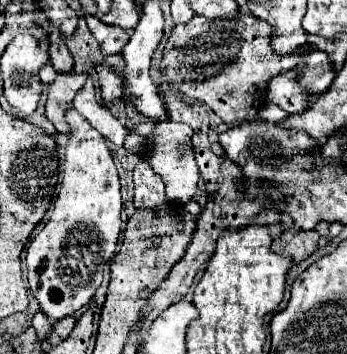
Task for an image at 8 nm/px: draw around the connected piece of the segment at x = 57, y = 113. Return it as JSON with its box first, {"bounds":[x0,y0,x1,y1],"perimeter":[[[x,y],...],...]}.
{"bounds":[47,73,85,133],"perimeter":[[[59,73],[57,79],[49,87],[49,99],[47,99],[47,119],[55,125],[59,133],[69,133],[69,125],[65,121],[67,109],[73,105],[75,95],[85,85],[85,75],[77,73]]]}

